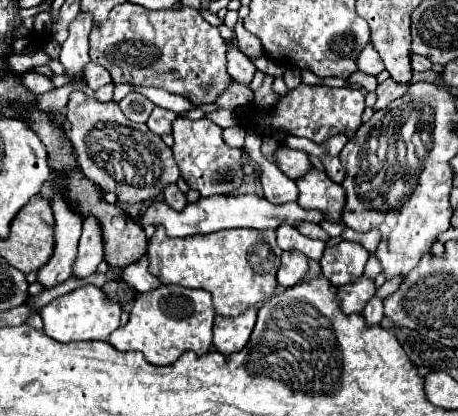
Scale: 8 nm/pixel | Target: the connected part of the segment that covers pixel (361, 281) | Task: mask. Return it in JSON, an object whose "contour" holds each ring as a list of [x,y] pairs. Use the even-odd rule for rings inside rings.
{"contour":[[[359,277],[357,281],[351,281],[337,289],[337,297],[341,301],[341,309],[345,315],[361,313],[373,295],[375,295],[375,281],[369,277]]]}

